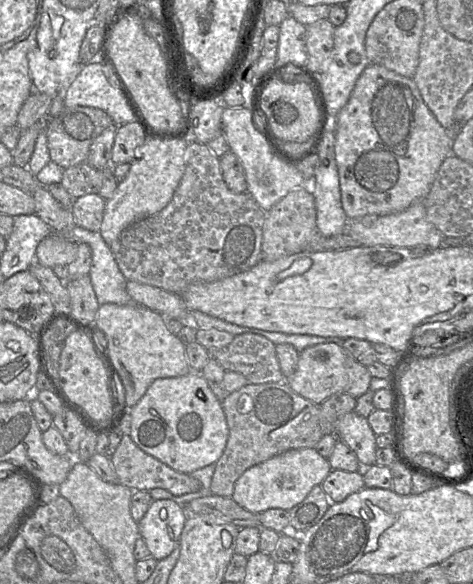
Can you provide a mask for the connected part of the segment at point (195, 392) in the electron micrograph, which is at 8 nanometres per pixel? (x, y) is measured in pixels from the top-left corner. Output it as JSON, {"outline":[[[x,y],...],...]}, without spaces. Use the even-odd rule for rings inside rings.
{"outline":[[[190,371],[180,377],[158,378],[143,397],[131,408],[130,436],[145,453],[177,472],[190,474],[222,456],[229,428],[220,400],[205,378]]]}

